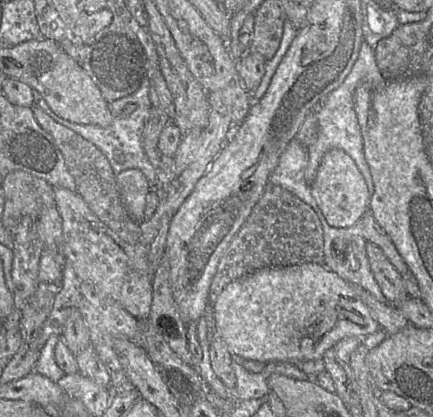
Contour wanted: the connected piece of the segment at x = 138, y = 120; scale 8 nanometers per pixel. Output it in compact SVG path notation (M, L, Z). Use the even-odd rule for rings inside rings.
M146 76L135 92L109 102L108 106L113 116L113 120L108 127L100 127L92 124L79 124L63 119L52 112L43 97L36 90L32 89L32 94L34 103L55 122L69 128L99 148L108 159L115 176L126 169L139 169L146 177L150 189L154 189L158 182L158 176L155 168L149 162L144 152L141 140L144 122L152 107L149 99L149 86L149 78ZM117 150L120 150L124 153L125 159L122 163L119 163L115 160L114 155Z

